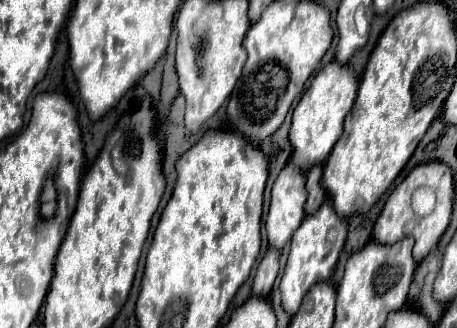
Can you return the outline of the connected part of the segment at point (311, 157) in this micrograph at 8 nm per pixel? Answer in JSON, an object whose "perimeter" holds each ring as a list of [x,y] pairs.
{"perimeter":[[[332,60],[326,64],[310,82],[308,90],[300,98],[294,114],[292,114],[292,128],[290,128],[290,144],[294,148],[292,160],[302,166],[310,168],[314,164],[322,164],[330,150],[334,148],[334,142],[342,134],[342,122],[348,116],[348,112],[354,106],[358,92],[358,76],[350,66],[340,66],[340,62]]]}

